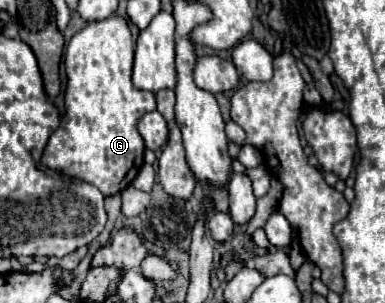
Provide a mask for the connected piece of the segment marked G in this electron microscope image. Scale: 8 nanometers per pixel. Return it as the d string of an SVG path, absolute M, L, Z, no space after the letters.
M120 16L88 22L72 36L64 56L66 112L42 154L46 168L94 184L104 196L132 184L144 164L144 140L136 124L146 112L156 110L154 94L132 86L132 60L134 40L128 22Z

